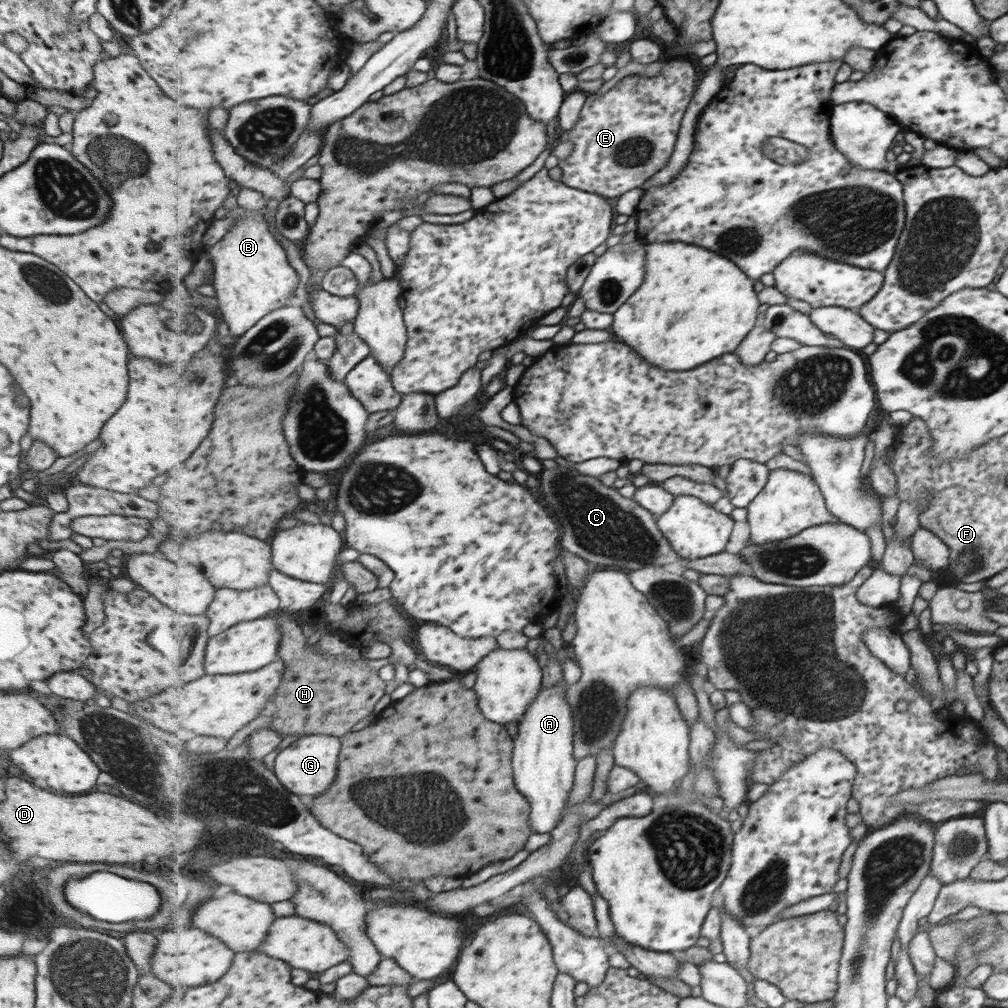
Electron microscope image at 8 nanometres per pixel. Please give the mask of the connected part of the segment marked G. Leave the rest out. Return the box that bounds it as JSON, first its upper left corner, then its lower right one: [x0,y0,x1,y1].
[274,734,342,797]

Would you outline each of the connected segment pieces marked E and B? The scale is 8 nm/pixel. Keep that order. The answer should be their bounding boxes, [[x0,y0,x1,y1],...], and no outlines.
[[559,60,697,200],[207,210,299,338]]

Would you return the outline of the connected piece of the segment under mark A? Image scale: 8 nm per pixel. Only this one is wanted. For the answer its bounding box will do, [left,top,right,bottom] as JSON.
[512,684,577,834]

